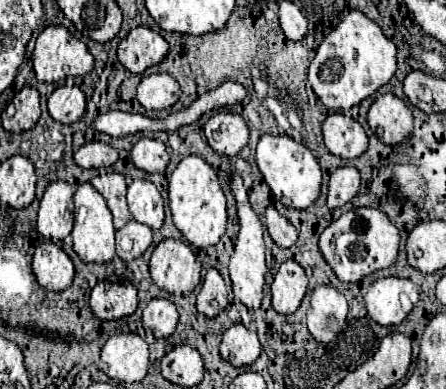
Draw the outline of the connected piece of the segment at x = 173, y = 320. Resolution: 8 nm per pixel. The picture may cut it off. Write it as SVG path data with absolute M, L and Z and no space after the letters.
M152 298L142 310L142 322L156 338L170 338L178 324L176 306L166 298Z

